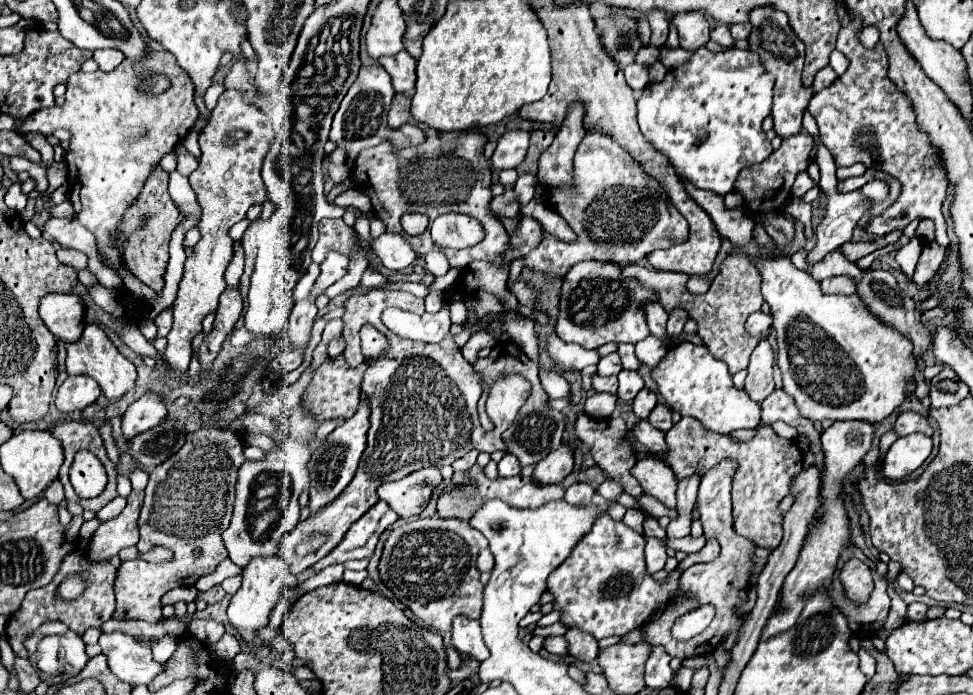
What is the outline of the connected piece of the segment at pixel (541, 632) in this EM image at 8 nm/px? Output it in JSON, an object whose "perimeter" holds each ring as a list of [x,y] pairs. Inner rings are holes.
{"perimeter":[[[555,622],[551,626],[545,626],[545,628],[537,628],[535,634],[537,636],[563,636],[567,632],[567,626],[563,622]]]}

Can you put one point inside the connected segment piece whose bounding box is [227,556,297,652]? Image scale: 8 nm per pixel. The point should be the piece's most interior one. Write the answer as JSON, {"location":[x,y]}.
{"location":[249,609]}

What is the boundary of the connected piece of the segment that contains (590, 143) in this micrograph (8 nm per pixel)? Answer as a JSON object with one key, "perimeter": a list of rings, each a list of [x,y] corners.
{"perimeter":[[[587,130],[585,138],[581,140],[575,158],[573,158],[573,188],[559,190],[559,188],[545,188],[547,192],[547,204],[565,218],[565,222],[573,228],[577,234],[577,242],[563,242],[557,236],[543,232],[543,240],[539,242],[537,248],[533,248],[525,258],[523,258],[523,268],[533,270],[535,274],[545,274],[545,276],[565,276],[567,270],[581,262],[581,260],[599,260],[599,262],[615,262],[615,264],[633,264],[641,258],[645,258],[649,252],[655,248],[669,248],[673,244],[685,242],[689,236],[689,224],[681,216],[681,212],[665,198],[663,186],[643,172],[643,166],[627,154],[623,146],[619,146],[611,136]]]}

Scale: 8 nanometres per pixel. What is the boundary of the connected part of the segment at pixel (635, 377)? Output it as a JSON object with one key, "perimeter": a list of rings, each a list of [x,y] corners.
{"perimeter":[[[621,370],[619,372],[619,390],[617,390],[617,398],[623,402],[633,402],[635,396],[639,394],[639,390],[645,386],[643,378],[637,372],[631,370]]]}

